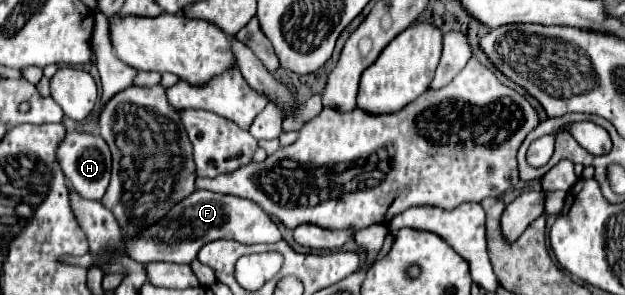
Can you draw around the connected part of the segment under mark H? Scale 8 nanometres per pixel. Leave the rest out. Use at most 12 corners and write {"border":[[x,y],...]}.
{"border":[[68,133],[58,149],[68,183],[102,199],[110,149],[100,135]]}

